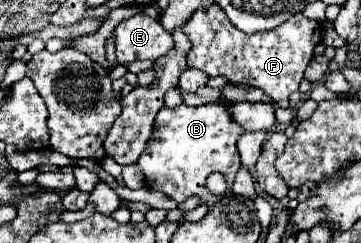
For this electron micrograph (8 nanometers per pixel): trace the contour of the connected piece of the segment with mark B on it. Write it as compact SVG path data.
M182 103L174 109L164 107L164 117L156 117L152 139L138 159L138 165L146 175L146 185L168 195L174 201L186 201L188 197L198 195L200 203L210 209L212 203L220 201L222 197L208 193L204 181L210 173L220 171L224 173L228 183L226 195L232 193L232 183L240 169L236 141L242 133L244 129L240 129L240 125L232 121L226 103L208 103L200 107L188 107Z

